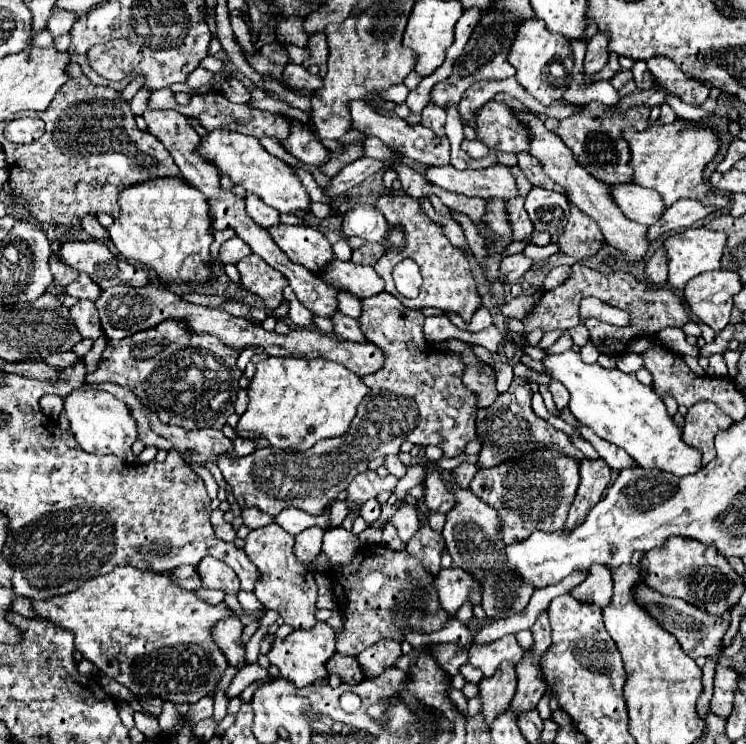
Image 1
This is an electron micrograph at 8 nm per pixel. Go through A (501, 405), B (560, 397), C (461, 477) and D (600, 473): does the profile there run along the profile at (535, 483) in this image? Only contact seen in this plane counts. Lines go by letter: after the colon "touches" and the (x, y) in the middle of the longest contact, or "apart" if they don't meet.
A: touches (532, 452)
B: apart
C: touches (472, 478)
D: touches (575, 494)

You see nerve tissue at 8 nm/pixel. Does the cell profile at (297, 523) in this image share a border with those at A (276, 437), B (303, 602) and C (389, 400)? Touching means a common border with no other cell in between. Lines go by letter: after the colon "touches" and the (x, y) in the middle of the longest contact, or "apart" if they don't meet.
A: apart
B: touches (284, 529)
C: touches (301, 509)

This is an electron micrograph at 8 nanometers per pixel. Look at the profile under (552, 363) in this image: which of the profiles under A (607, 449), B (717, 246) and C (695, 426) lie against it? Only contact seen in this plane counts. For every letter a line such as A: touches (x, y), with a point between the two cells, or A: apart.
A: touches (610, 442)
B: apart
C: touches (692, 446)

